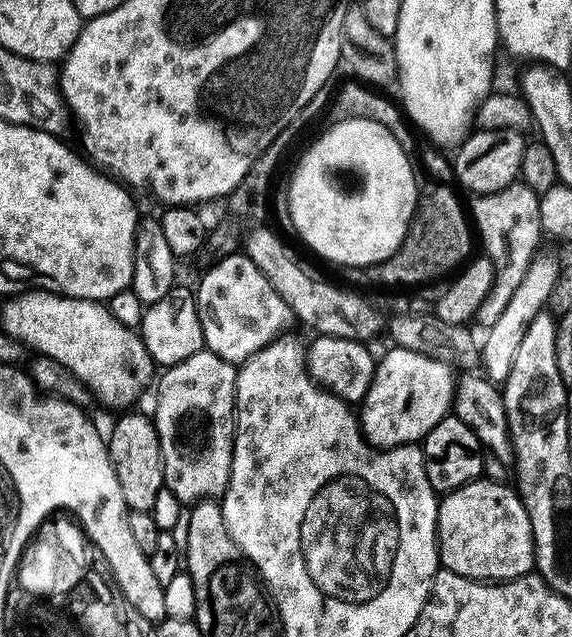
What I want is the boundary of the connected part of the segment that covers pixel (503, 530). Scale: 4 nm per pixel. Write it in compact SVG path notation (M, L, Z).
M488 478L472 480L454 492L444 493L437 506L437 551L444 571L466 576L469 580L504 582L530 575L535 568L533 531L525 503L508 483L496 484Z

